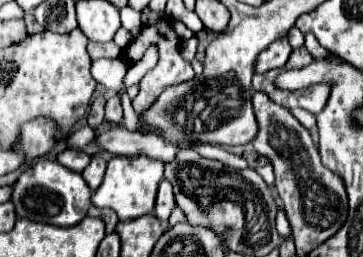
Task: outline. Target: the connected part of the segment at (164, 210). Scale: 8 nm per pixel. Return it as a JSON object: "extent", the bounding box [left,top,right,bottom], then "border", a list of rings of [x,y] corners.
{"extent":[155,181,175,221],"border":[[[161,181],[159,193],[157,193],[157,203],[155,203],[155,217],[161,221],[167,221],[171,211],[175,209],[175,197],[169,181]]]}

